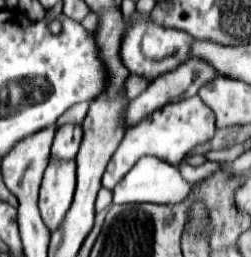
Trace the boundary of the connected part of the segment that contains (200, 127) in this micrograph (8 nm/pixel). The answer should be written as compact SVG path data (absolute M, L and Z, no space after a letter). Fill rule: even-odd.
M199 96L187 98L183 102L175 102L165 106L163 110L155 112L151 118L139 122L139 126L133 126L125 132L125 138L121 140L117 152L113 154L105 174L103 174L103 186L113 190L113 186L135 166L135 162L143 156L155 156L169 164L179 164L197 144L203 144L211 140L215 134L215 116L211 110L201 102Z

